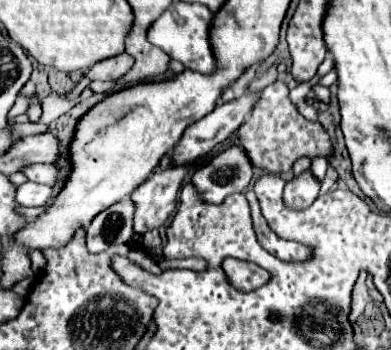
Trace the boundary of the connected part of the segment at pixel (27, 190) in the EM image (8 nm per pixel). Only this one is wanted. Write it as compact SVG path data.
M27 181L27 183L19 185L19 189L17 189L17 201L25 207L43 207L43 205L47 205L47 201L51 197L53 197L51 185Z

